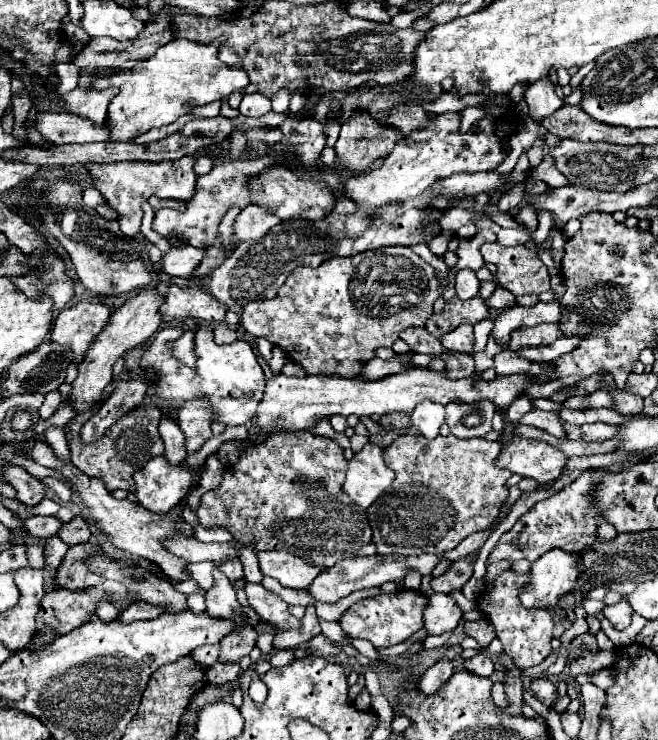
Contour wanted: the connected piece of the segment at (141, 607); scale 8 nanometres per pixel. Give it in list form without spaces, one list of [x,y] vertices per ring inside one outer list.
[[[133,602],[125,612],[119,614],[121,620],[153,620],[165,612],[163,606],[155,606],[149,602]]]

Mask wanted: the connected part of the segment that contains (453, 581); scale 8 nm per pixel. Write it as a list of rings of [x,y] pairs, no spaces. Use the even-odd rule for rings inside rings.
[[[459,558],[455,562],[451,562],[451,568],[443,574],[431,580],[431,588],[433,592],[451,592],[455,588],[463,588],[465,582],[471,578],[473,574],[473,564],[469,562],[469,558]]]

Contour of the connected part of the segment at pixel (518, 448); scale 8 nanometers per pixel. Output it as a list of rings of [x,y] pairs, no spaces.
[[[513,436],[511,444],[501,442],[501,454],[499,454],[499,460],[495,464],[499,464],[499,468],[515,472],[515,474],[519,474],[523,478],[533,478],[539,484],[545,484],[545,482],[555,480],[561,474],[567,460],[569,458],[561,450],[557,450],[555,446],[551,446],[551,444],[543,442],[543,440],[529,440],[529,438]]]

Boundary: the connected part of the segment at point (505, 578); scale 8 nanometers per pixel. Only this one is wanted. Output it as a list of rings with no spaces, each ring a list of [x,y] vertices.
[[[505,570],[503,574],[493,578],[493,584],[485,588],[477,596],[477,608],[483,612],[485,620],[489,620],[495,628],[495,636],[501,640],[503,650],[513,658],[519,668],[539,666],[551,654],[551,638],[553,638],[553,616],[547,608],[525,608],[519,600],[519,592],[529,586],[529,574],[517,574],[513,570]]]

